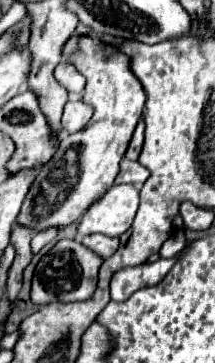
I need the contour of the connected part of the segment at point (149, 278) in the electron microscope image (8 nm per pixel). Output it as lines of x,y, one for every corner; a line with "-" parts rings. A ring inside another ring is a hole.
178,257
172,259
158,259
156,263
144,263
128,269
116,271
116,275
110,281
110,295
112,299
124,301
138,289
158,285
160,279
170,271

